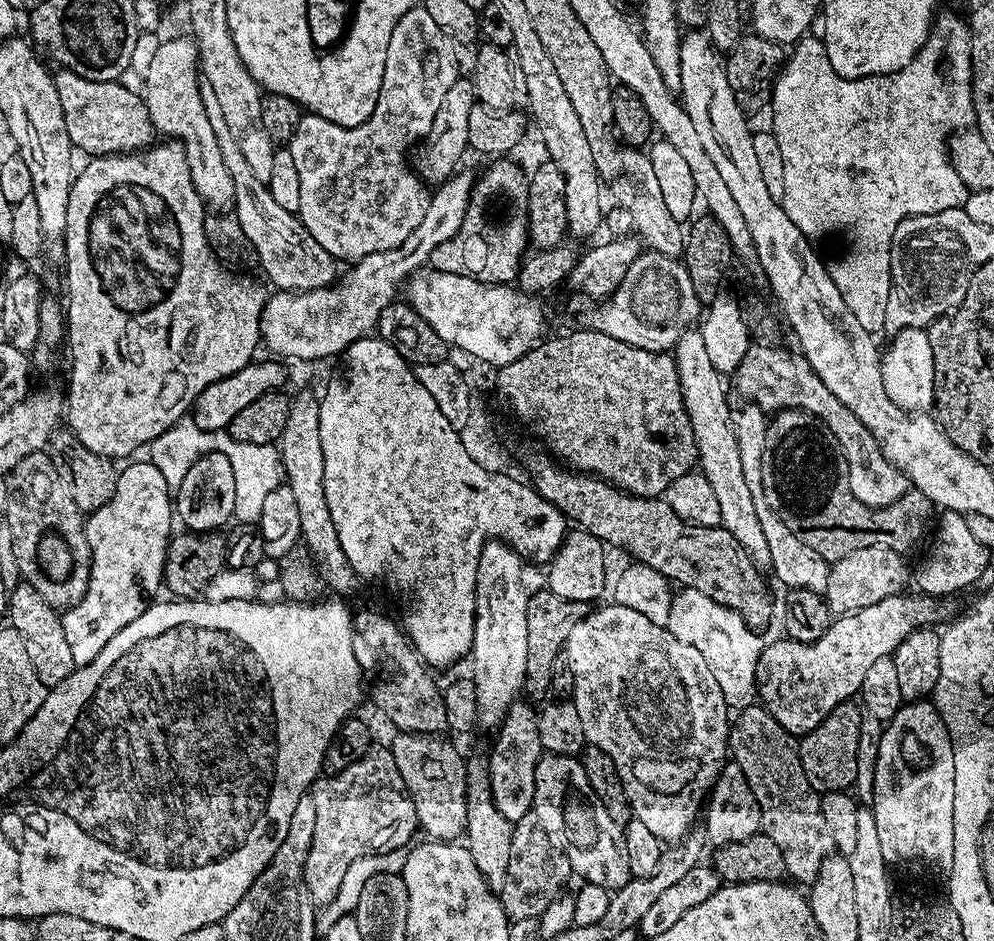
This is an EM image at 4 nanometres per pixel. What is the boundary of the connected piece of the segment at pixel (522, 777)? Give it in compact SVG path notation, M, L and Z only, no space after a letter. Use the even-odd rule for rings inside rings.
M521 702L511 704L503 724L495 733L496 745L492 748L492 758L487 761L494 806L505 818L513 822L533 811L532 799L534 802L538 796L538 787L534 784L534 770L540 761L542 749L537 715L537 709L532 709L528 704Z

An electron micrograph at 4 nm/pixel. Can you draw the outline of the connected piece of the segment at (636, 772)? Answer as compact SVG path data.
M615 602L609 604L598 611L596 609L591 611L579 620L571 628L564 647L570 654L570 665L573 666L574 670L574 686L576 687L574 703L581 718L582 730L585 731L585 738L589 745L602 749L614 760L617 773L621 782L624 783L625 798L628 799L631 815L634 819L644 823L661 842L681 841L697 823L698 817L705 807L706 797L711 793L712 785L720 777L720 769L724 767L726 757L729 755L730 709L727 702L722 698L722 690L718 690L718 682L714 682L714 674L710 674L710 666L706 666L706 662L703 660L702 654L698 654L698 650L692 646L686 646L685 643L678 642L665 625L650 622L638 611Z

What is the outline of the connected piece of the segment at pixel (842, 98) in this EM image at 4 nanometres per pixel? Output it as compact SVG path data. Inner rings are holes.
M946 14L950 16L937 15L932 21L932 31L928 33L928 41L920 47L920 53L912 59L905 68L899 68L896 72L888 72L884 76L863 76L860 80L842 78L836 75L836 70L830 58L826 58L823 39L808 40L801 38L796 41L787 57L786 63L781 67L776 83L772 86L772 99L770 101L770 113L772 112L772 124L770 130L778 138L778 146L782 150L782 163L786 165L786 190L784 191L783 205L790 222L802 230L802 234L813 245L821 246L824 244L823 251L826 253L826 263L828 273L838 286L838 294L842 294L842 302L858 318L862 330L873 334L879 333L883 326L885 317L886 300L890 295L891 270L890 270L890 252L892 231L903 219L908 216L916 215L934 215L939 211L958 208L967 200L969 189L958 178L958 174L952 171L951 165L944 165L942 172L934 172L938 164L946 160L948 153L948 141L953 132L948 129L948 122L954 118L952 111L952 83L957 80L964 86L972 83L972 34L965 30L966 24L959 15Z

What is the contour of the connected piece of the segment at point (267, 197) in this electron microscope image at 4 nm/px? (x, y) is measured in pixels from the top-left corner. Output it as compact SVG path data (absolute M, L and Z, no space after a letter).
M201 81L200 89L204 92L202 106L208 104L206 118L212 116L210 126L213 127L222 158L225 159L226 168L234 181L233 213L239 226L245 231L246 238L253 243L260 260L259 267L274 284L272 286L279 291L307 292L310 289L326 288L335 283L338 276L338 271L336 272L338 262L315 241L295 213L278 206L269 185L255 177L238 148L237 140L227 129L226 118L223 117L223 111L219 108L218 98L215 97L211 85Z

